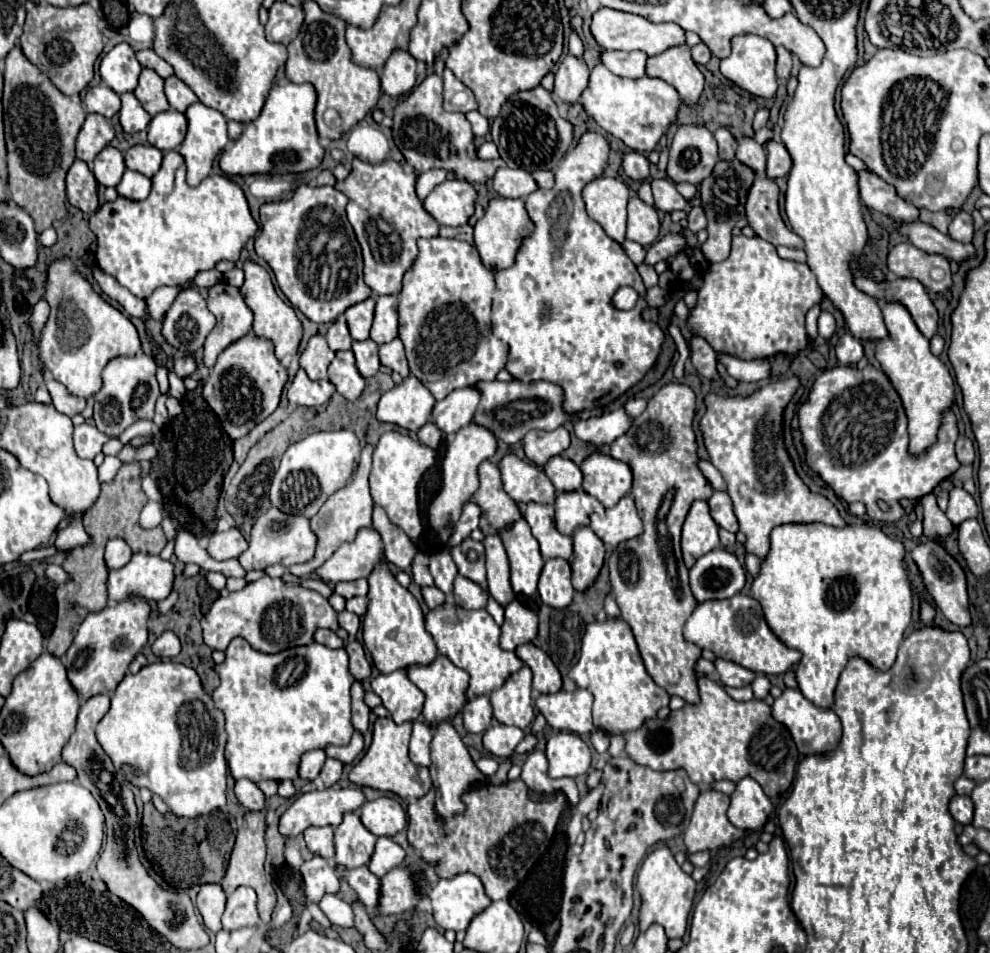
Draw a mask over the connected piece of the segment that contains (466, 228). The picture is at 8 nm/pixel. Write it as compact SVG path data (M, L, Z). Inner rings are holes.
M464 224L464 226L458 226L458 228L446 228L446 226L442 226L442 228L440 228L440 236L442 236L442 238L466 240L466 242L472 244L472 226L470 226L470 224Z

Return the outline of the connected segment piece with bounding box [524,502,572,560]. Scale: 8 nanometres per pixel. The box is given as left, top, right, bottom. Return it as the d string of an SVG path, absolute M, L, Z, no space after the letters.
M530 502L524 512L524 520L532 528L532 536L540 544L540 554L544 560L548 558L564 558L572 556L572 538L564 536L554 526L554 508L546 504Z

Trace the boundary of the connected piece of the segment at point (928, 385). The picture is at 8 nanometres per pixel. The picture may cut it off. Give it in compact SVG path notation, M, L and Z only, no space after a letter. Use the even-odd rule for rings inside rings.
M880 302L884 312L884 322L890 332L888 338L874 342L876 358L890 378L892 386L900 394L906 418L908 418L908 436L910 436L910 454L922 456L938 440L938 430L942 426L942 416L954 404L954 380L940 358L930 352L928 338L916 328L910 312L898 302Z

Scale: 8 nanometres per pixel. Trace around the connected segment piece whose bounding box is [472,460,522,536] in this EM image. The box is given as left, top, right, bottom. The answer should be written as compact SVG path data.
M484 460L478 468L480 488L472 496L472 500L482 508L480 530L488 534L498 534L506 526L512 526L522 518L518 504L504 492L500 468L488 460Z

